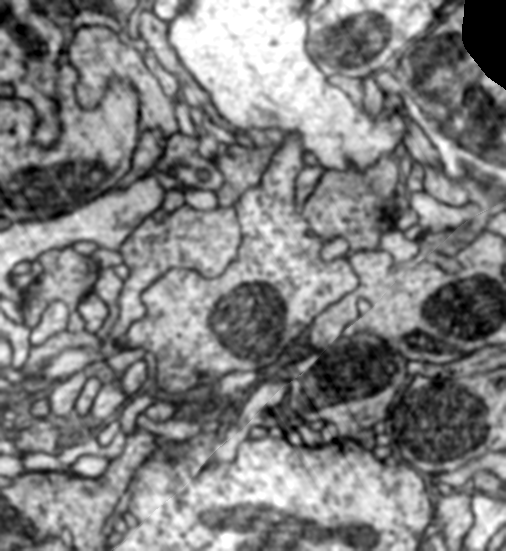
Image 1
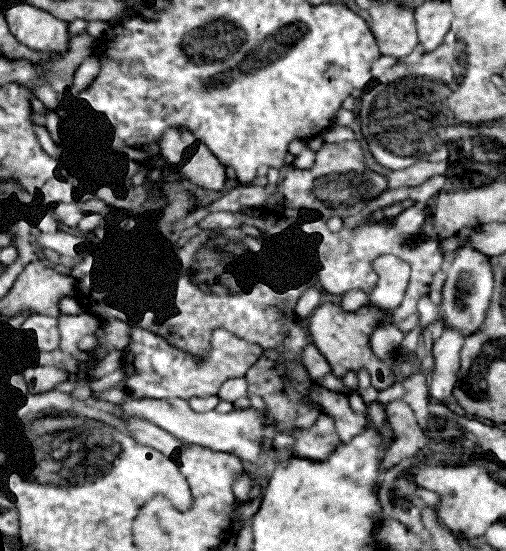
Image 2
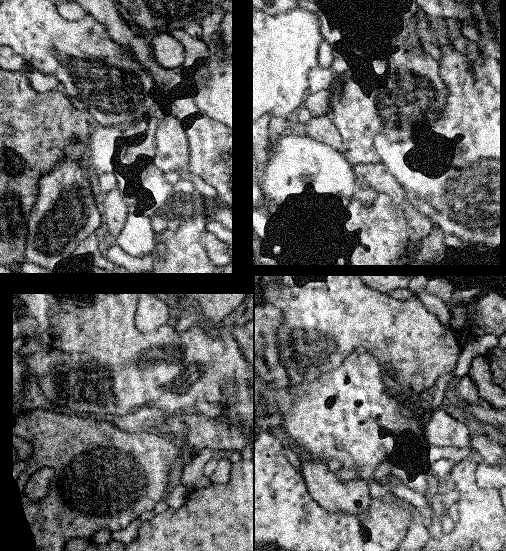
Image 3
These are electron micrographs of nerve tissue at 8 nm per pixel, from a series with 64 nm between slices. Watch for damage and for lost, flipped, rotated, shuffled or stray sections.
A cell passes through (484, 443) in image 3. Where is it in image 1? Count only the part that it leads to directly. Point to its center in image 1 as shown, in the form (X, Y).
(108, 398)

